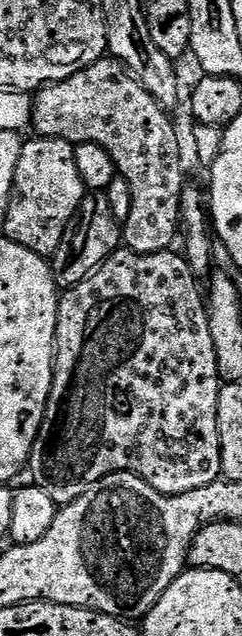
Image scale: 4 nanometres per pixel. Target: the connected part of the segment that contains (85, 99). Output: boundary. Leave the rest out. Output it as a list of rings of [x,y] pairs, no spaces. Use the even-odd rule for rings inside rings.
[[[104,59],[84,69],[76,69],[69,79],[55,85],[44,85],[34,94],[30,128],[41,137],[65,139],[77,146],[97,143],[105,147],[115,164],[115,172],[129,183],[133,191],[133,211],[121,222],[121,241],[134,253],[166,253],[176,244],[180,232],[179,204],[185,188],[183,182],[183,153],[179,150],[179,133],[171,122],[172,114],[145,91],[145,87],[120,61]]]

